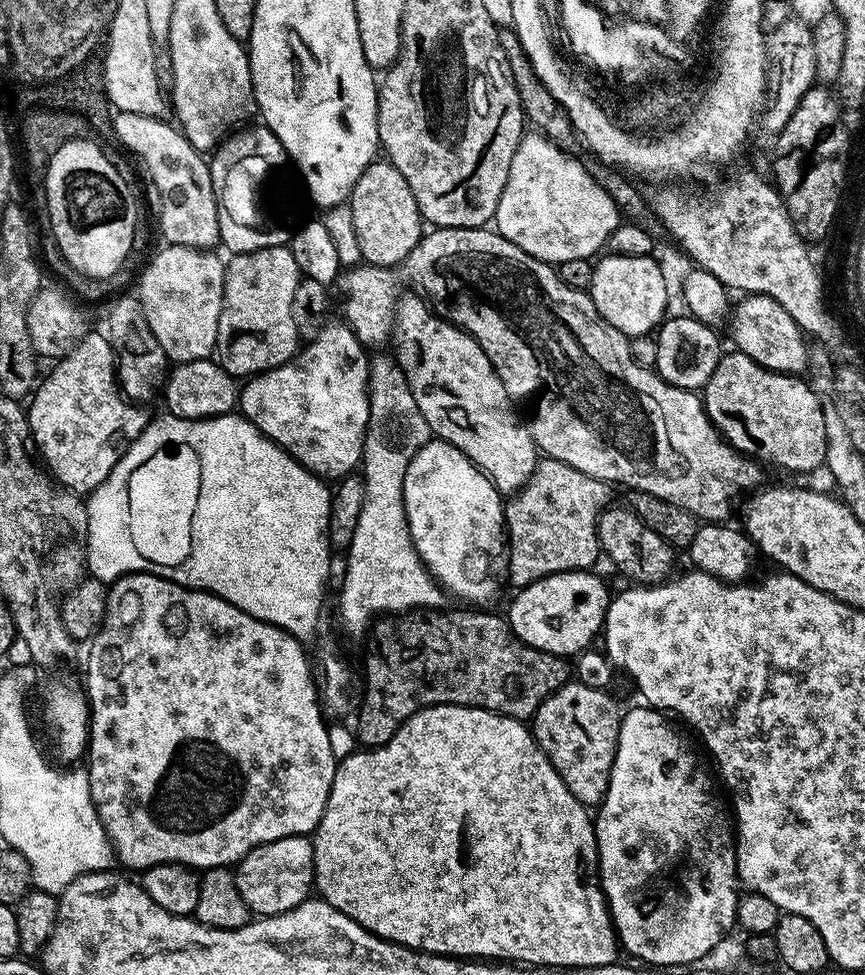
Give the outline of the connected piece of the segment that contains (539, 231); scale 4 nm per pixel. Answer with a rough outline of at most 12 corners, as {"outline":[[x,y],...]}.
{"outline":[[529,131],[495,231],[543,264],[595,257],[622,215],[589,165]]}

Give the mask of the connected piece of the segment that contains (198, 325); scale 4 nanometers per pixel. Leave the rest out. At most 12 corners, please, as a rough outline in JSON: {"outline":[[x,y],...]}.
{"outline":[[168,244],[138,299],[176,364],[207,360],[225,261]]}

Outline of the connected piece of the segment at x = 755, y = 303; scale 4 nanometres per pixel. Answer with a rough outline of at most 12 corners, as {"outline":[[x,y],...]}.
{"outline":[[769,296],[730,316],[735,347],[763,368],[803,373],[810,344]]}

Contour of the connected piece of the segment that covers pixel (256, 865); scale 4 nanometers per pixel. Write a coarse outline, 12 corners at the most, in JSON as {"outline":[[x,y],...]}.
{"outline":[[312,841],[259,844],[234,875],[249,913],[282,914],[313,891]]}

